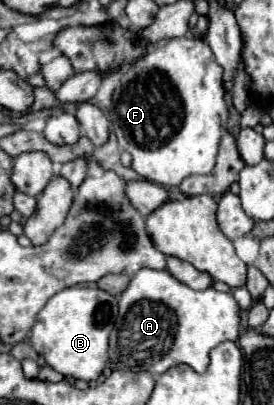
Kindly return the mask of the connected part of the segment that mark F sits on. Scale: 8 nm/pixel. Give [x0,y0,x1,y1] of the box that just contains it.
[110,38,228,186]

